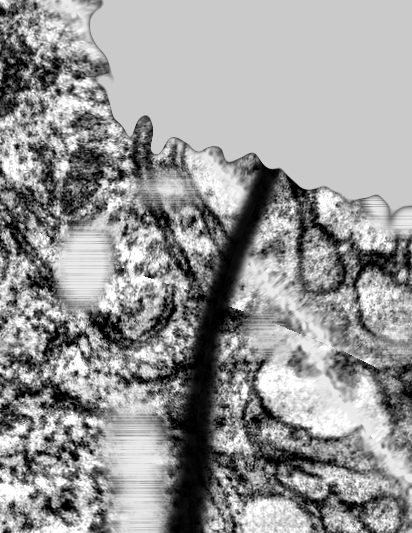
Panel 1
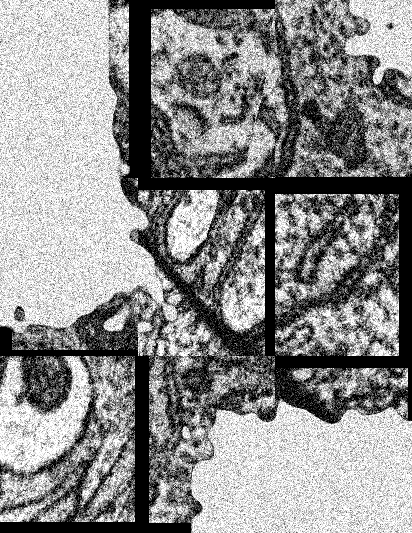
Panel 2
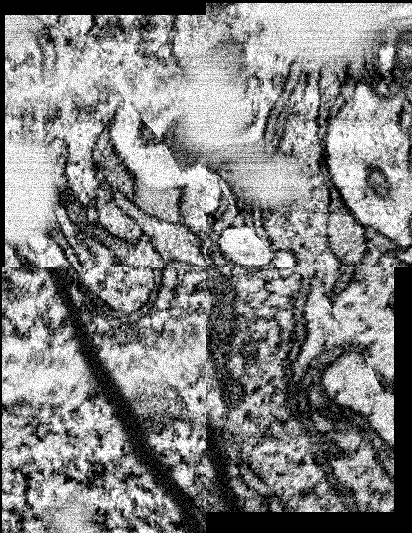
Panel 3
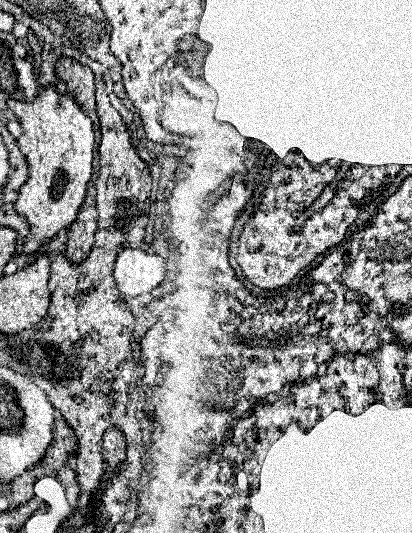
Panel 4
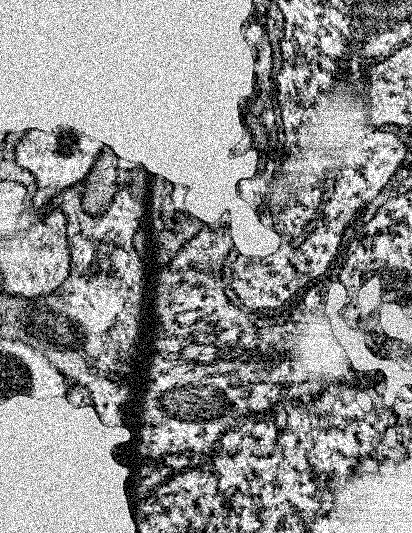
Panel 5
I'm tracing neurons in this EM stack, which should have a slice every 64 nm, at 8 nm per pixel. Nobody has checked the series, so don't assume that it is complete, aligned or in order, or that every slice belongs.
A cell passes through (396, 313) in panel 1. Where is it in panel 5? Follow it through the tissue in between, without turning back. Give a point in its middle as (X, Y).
(36, 262)

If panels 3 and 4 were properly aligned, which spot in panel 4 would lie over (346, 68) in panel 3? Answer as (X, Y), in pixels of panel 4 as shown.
(63, 79)

